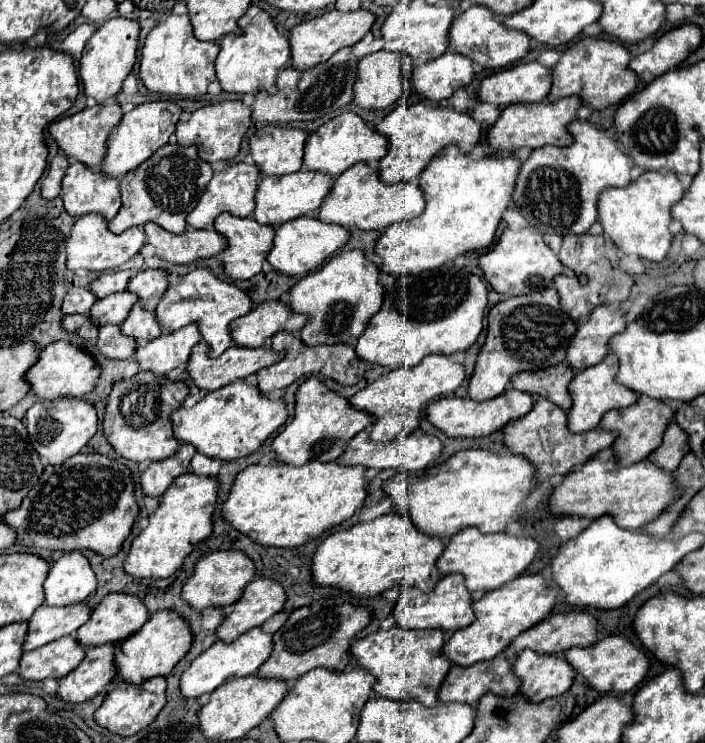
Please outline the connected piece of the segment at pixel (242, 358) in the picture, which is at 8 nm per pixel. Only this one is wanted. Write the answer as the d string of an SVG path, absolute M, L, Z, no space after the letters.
M201 341L191 349L191 355L187 361L187 375L193 381L193 385L199 387L201 391L217 391L237 379L245 379L249 375L255 375L259 369L273 365L277 359L279 359L279 355L275 355L269 347L245 349L245 347L235 347L235 345L231 345L221 357L207 359L207 347L203 347L203 341Z

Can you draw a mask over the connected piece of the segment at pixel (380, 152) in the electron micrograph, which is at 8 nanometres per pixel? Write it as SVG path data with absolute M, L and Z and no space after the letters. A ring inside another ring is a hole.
M341 113L335 119L327 121L321 125L305 143L305 155L303 155L303 165L309 171L325 171L329 175L341 175L349 167L361 161L377 161L387 153L387 139L383 135L375 135L371 127L357 115L357 113Z

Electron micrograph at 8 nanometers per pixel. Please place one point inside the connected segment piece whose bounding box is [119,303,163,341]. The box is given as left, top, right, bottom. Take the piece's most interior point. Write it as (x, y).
(139, 324)

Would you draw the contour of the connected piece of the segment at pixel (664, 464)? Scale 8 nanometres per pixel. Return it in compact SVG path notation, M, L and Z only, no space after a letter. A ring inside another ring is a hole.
M669 423L663 433L663 443L659 445L659 451L653 451L647 459L655 463L663 471L675 471L683 455L689 451L687 435L677 423Z

